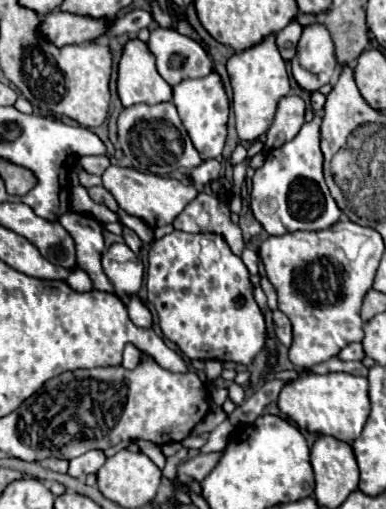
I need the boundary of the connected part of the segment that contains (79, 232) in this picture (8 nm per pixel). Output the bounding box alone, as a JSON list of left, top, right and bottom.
[59,212,113,292]

